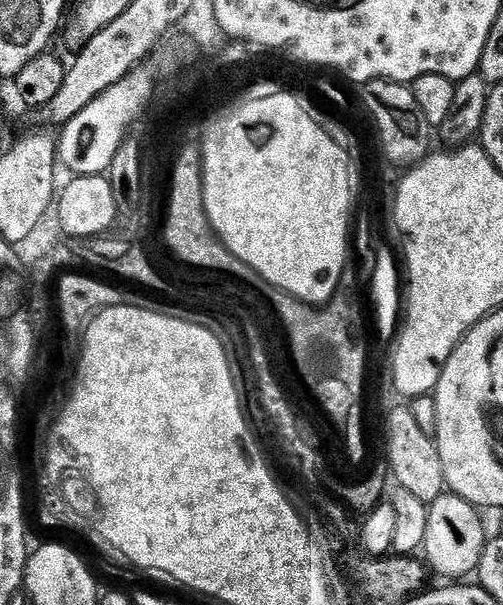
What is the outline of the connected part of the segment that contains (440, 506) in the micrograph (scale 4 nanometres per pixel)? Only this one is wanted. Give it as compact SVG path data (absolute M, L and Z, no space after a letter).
M452 494L441 496L428 505L428 510L427 534L423 545L423 556L428 567L432 571L434 568L441 576L472 577L481 561L487 539L485 524L481 521L482 513L471 502Z

